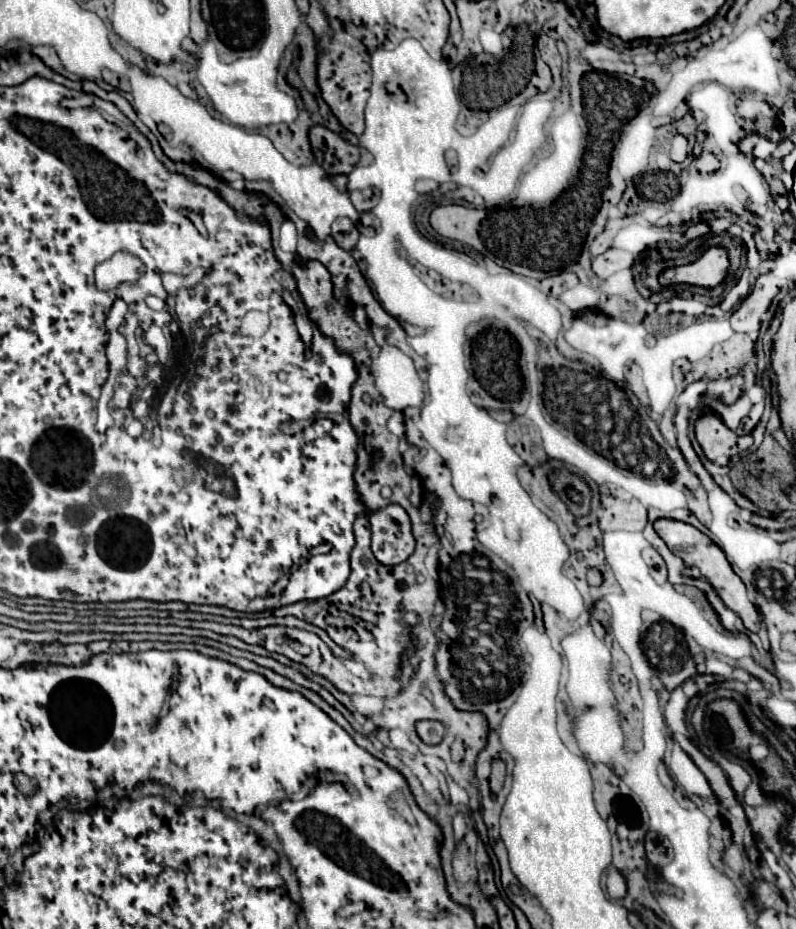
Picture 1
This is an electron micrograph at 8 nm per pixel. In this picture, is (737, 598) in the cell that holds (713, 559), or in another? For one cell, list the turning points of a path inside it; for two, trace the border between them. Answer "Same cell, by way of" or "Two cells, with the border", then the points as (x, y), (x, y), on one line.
Same cell, by way of (722, 579)

